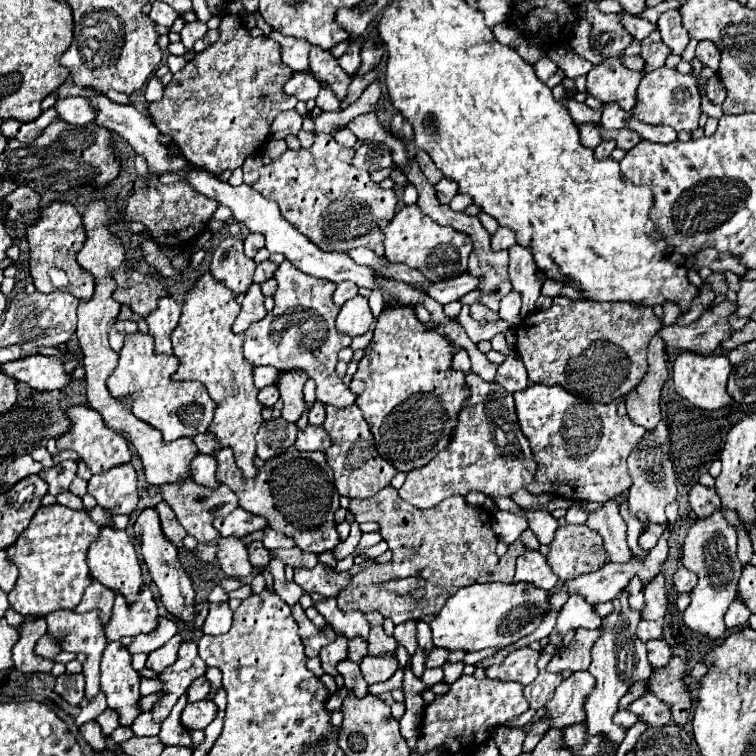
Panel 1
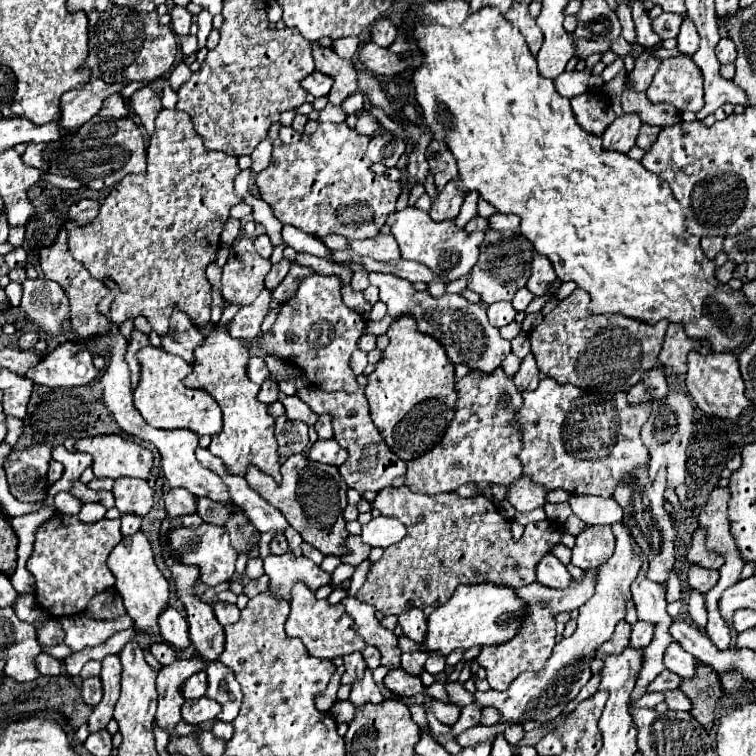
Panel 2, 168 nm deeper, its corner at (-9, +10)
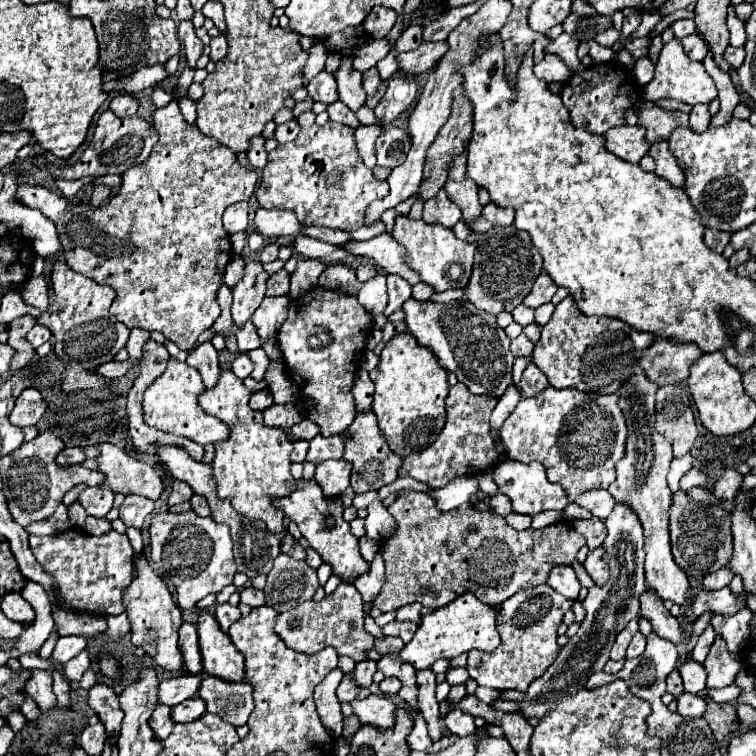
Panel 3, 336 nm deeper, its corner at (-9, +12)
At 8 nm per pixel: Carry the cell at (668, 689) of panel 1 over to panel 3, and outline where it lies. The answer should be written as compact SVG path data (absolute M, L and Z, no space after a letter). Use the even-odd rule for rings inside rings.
M705 696L705 702L707 702L707 712L703 718L709 722L717 742L723 744L727 740L727 736L731 736L733 732L739 730L737 710L733 704L717 704L707 696Z

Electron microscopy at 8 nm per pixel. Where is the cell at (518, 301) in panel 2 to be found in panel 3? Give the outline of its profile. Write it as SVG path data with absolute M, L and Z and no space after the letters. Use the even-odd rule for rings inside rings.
M519 304L515 310L513 310L513 320L519 324L519 326L527 326L533 322L533 310L527 308L525 304Z

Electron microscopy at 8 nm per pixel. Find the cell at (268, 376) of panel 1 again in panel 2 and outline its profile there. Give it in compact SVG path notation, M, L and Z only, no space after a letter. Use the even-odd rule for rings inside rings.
M251 356L249 358L249 366L247 366L247 374L253 382L263 384L269 378L269 370L265 366L265 360L261 356Z

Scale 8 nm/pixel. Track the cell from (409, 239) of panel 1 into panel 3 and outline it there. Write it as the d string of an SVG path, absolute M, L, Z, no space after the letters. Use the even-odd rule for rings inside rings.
M397 216L393 238L405 246L407 256L405 262L411 270L415 270L421 282L429 284L435 292L443 292L449 288L465 288L473 268L475 244L455 238L453 230L441 228L439 224L427 224L423 220L411 220L409 216Z

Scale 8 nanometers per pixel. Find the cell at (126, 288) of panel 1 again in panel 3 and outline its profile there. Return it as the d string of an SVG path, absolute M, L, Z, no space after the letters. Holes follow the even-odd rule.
M173 100L153 114L153 126L159 132L159 142L153 146L143 164L129 168L123 174L119 192L99 208L89 206L85 220L85 206L71 204L61 194L45 186L19 186L19 200L29 208L41 210L55 222L59 240L63 244L65 262L73 272L79 272L97 284L107 284L115 290L117 298L111 304L111 314L127 328L159 330L167 340L175 342L181 350L191 350L197 338L213 326L221 308L217 304L217 290L223 284L225 268L231 262L229 234L223 230L221 216L227 206L249 200L255 192L259 174L253 168L241 166L235 152L223 148L215 138L203 136L197 128L189 126Z

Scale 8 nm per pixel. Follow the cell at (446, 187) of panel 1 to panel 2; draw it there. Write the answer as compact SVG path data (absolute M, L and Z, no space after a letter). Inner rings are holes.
M451 180L439 194L439 198L435 200L435 204L431 206L429 214L433 220L455 220L461 208L465 194L463 190L457 186L457 180Z

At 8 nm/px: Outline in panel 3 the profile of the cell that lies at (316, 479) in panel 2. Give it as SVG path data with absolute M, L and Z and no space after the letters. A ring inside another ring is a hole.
M299 480L297 490L289 498L279 498L273 504L275 504L275 508L283 510L285 516L299 526L299 530L307 538L309 546L323 558L323 562L331 564L333 574L339 576L341 582L353 582L361 574L369 572L369 564L359 554L357 538L351 534L349 524L343 520L341 498L327 500L315 480L311 480L311 482Z

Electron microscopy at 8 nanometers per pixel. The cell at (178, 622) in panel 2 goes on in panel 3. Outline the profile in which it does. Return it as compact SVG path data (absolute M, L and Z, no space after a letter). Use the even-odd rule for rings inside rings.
M185 622L179 630L179 648L185 658L185 666L191 674L203 672L203 660L199 660L199 636L197 628L189 622Z

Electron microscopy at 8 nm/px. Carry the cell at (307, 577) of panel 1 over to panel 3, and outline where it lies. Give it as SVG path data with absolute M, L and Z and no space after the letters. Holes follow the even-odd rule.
M279 554L273 570L267 576L267 586L263 592L267 606L275 608L277 612L285 612L305 600L311 600L317 588L317 572L309 568L305 560Z

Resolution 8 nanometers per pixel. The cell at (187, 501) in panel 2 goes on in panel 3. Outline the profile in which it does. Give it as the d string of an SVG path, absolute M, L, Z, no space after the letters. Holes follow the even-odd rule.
M179 480L173 482L171 486L171 496L169 496L169 506L175 506L175 504L181 504L181 502L189 502L193 496L189 484L183 484Z

